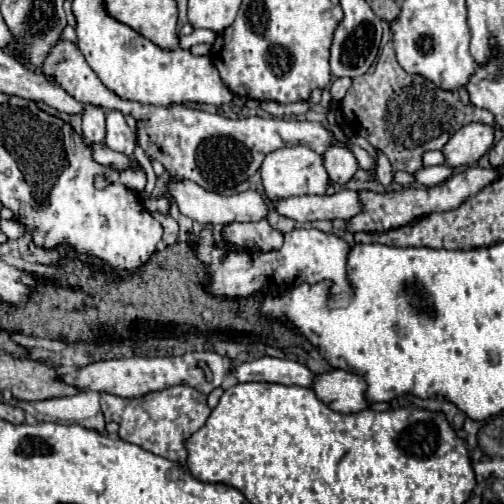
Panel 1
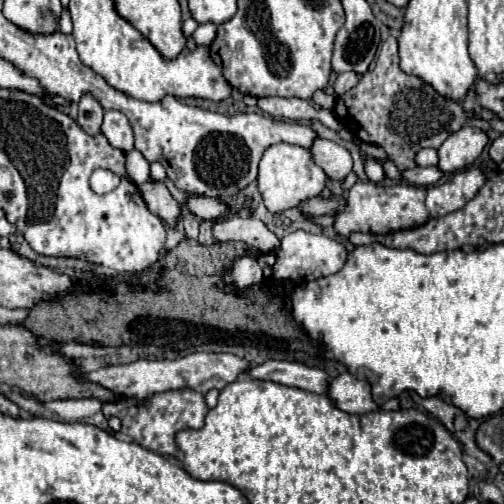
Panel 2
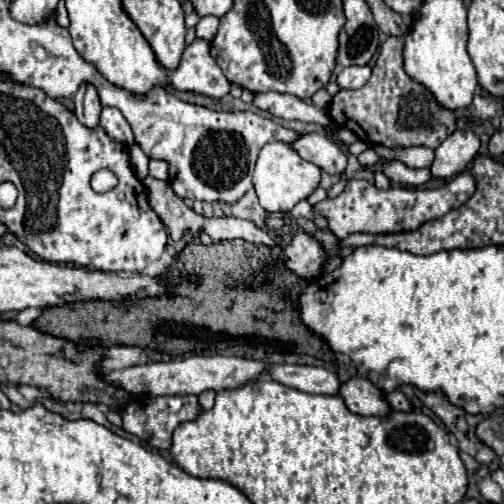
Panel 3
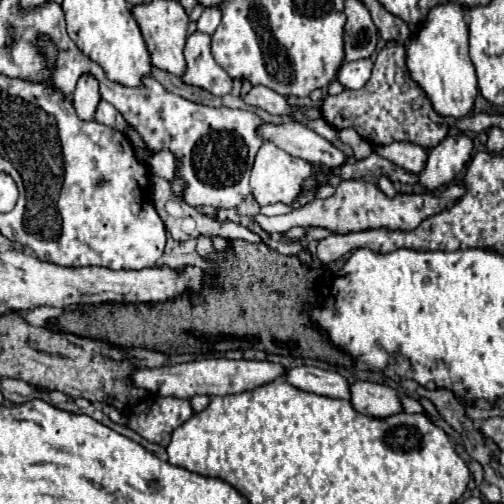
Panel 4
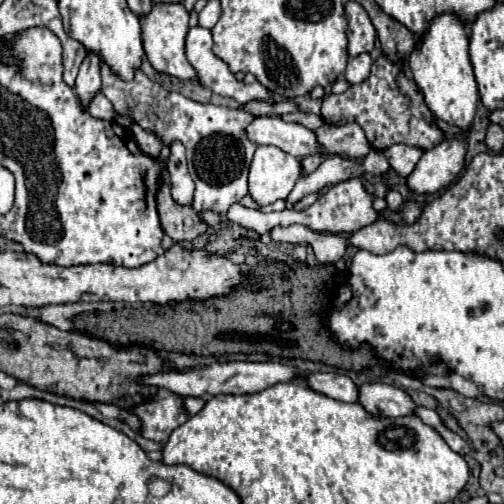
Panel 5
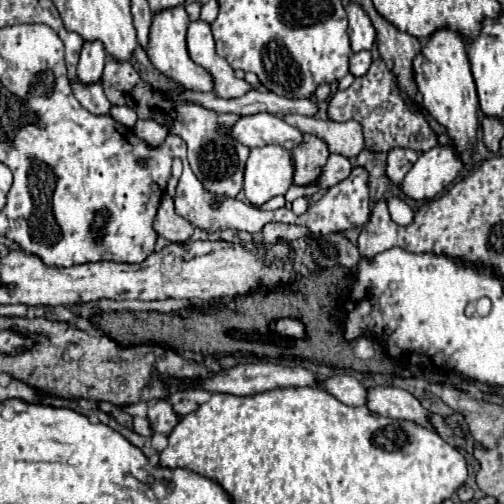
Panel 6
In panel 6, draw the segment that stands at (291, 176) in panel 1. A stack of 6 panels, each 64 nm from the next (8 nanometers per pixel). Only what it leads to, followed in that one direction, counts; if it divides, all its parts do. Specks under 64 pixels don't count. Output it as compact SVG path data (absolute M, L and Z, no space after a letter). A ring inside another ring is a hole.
M262 146L250 150L250 158L244 170L244 194L254 206L262 206L274 196L284 196L292 184L294 184L294 160L288 150L280 146Z

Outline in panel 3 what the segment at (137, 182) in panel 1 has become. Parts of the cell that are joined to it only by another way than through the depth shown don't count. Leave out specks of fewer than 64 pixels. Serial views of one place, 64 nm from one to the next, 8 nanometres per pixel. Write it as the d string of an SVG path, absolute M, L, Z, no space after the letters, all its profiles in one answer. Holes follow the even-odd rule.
M136 144L130 148L130 164L138 180L144 180L144 176L148 176L148 158L144 152L140 152L140 148L136 148Z

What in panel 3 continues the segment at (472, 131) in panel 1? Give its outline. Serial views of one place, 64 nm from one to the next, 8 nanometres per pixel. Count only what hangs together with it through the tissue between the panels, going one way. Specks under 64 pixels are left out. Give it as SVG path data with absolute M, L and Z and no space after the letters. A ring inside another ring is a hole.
M456 130L450 134L440 148L436 148L436 160L430 166L434 178L452 178L468 168L468 164L478 156L480 138L472 130Z

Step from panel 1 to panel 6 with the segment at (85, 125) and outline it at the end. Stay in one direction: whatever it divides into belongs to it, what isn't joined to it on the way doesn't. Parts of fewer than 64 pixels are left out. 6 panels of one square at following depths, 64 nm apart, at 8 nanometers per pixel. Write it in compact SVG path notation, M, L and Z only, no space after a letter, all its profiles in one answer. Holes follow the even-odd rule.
M84 42L84 48L80 52L80 62L78 62L78 82L84 86L96 84L102 78L102 70L104 70L104 62L106 62L106 52L102 48L100 42Z

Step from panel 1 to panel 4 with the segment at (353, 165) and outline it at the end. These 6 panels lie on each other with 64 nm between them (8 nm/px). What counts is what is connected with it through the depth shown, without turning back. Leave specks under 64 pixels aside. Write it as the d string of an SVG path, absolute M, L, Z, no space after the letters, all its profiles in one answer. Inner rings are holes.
M264 124L264 128L260 128L260 136L292 156L316 166L320 164L328 170L340 168L346 162L346 156L336 146L302 124Z

